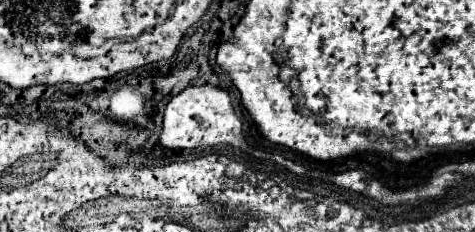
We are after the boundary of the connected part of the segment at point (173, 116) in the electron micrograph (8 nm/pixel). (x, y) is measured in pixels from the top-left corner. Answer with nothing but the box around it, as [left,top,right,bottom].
[161,85,245,149]

